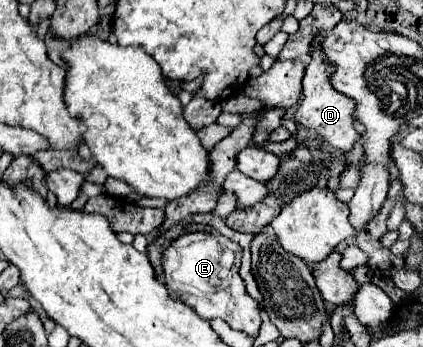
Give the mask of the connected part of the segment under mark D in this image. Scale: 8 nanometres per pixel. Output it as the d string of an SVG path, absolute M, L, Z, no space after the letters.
M317 32L315 38L317 40L313 40L313 44L311 44L311 64L307 66L305 78L303 78L303 100L299 102L299 110L295 112L295 122L297 122L297 126L305 128L311 136L317 134L319 142L325 140L327 144L331 144L333 148L341 150L347 156L349 168L341 174L339 186L341 188L355 188L357 182L359 182L359 168L361 168L361 164L353 162L355 160L353 158L353 150L355 150L355 146L361 144L361 132L357 130L355 118L351 116L355 104L351 104L351 100L347 100L347 96L339 94L331 86L331 74L335 72L335 68L329 64L327 56L323 54L323 48L321 48L323 34Z

